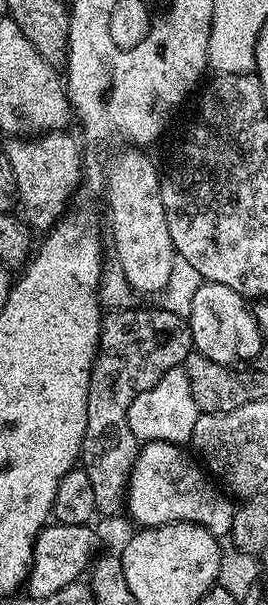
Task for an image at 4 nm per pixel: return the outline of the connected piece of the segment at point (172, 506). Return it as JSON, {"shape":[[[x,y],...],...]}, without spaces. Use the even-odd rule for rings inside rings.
{"shape":[[[156,440],[140,447],[127,482],[125,512],[136,520],[136,525],[144,528],[156,528],[162,524],[200,524],[217,538],[226,537],[233,526],[236,505],[233,500],[231,504],[232,497],[226,491],[218,492],[211,485],[212,477],[183,451],[182,447]]]}

